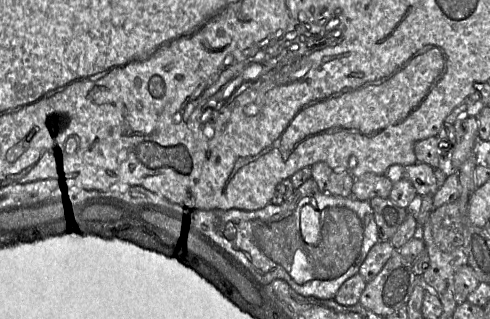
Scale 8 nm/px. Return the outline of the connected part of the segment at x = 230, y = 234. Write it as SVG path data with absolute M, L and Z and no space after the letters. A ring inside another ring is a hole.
M311 177L294 189L293 194L284 203L269 203L254 211L188 209L139 186L131 186L131 191L122 198L133 204L156 204L177 213L181 219L234 255L264 286L275 279L282 279L297 293L321 299L334 299L341 285L359 273L370 249L380 241L370 202L360 201L353 196L325 194L319 190Z

